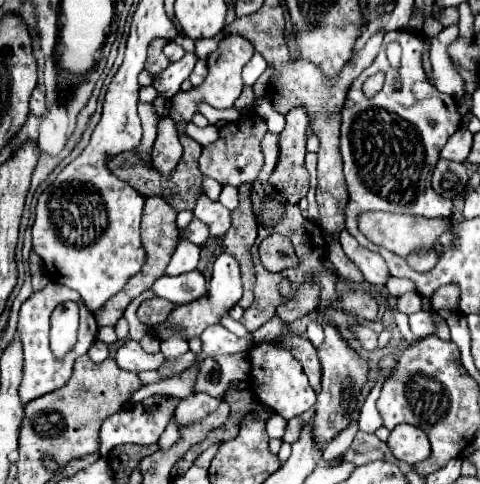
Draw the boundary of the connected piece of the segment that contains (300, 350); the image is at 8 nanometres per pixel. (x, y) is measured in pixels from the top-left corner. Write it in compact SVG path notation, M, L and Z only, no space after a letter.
M300 336L281 337L277 340L282 348L292 350L294 358L298 358L304 366L304 372L310 380L310 386L320 392L320 360L316 354L316 348L312 346L312 342Z

